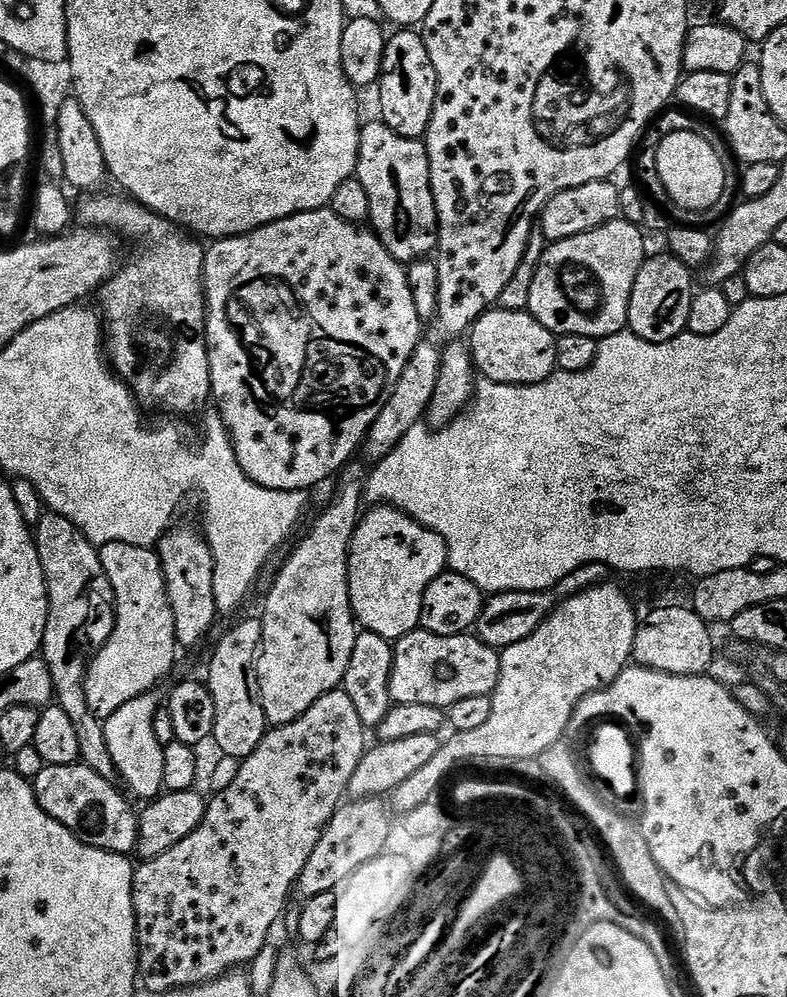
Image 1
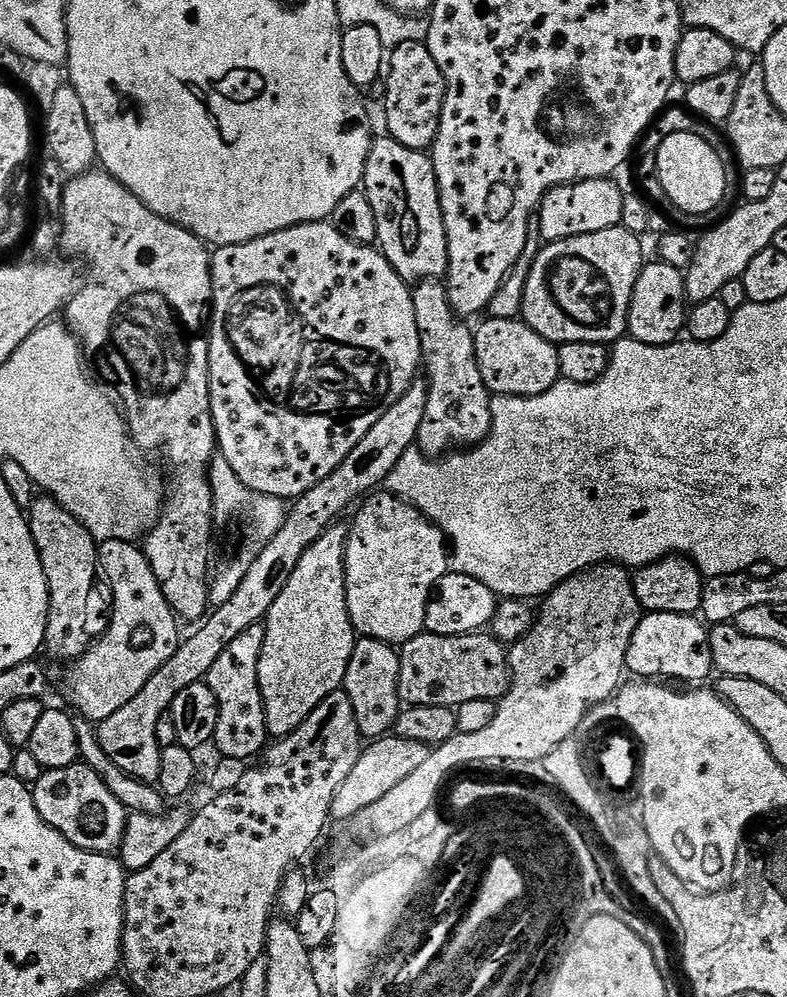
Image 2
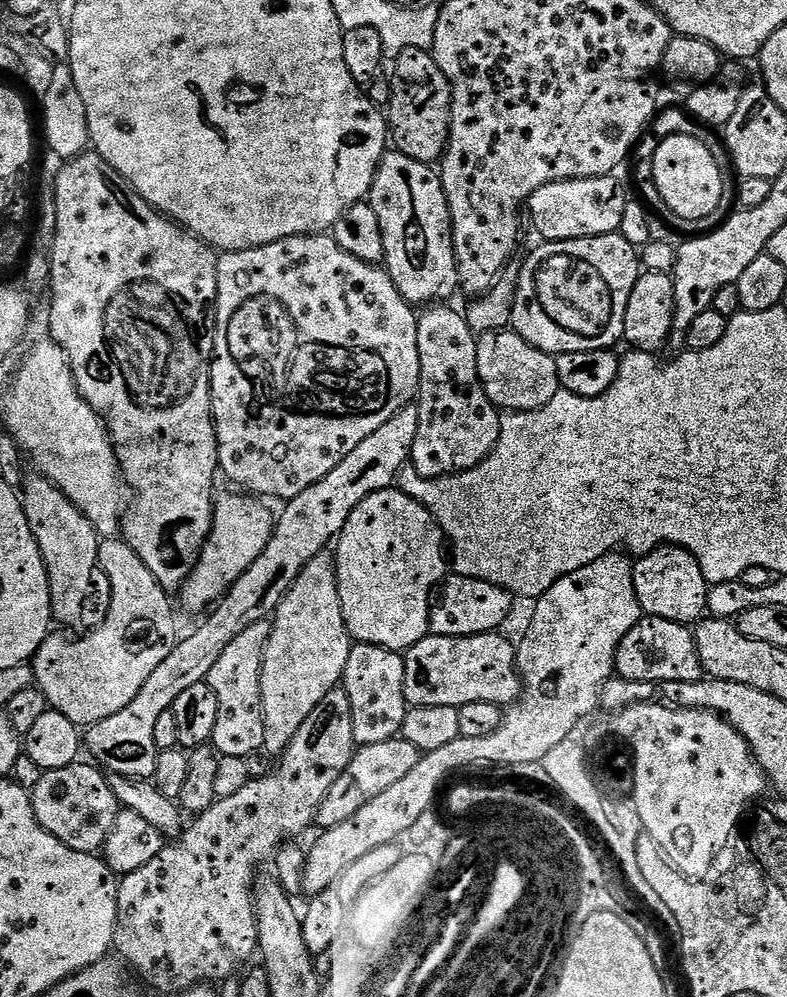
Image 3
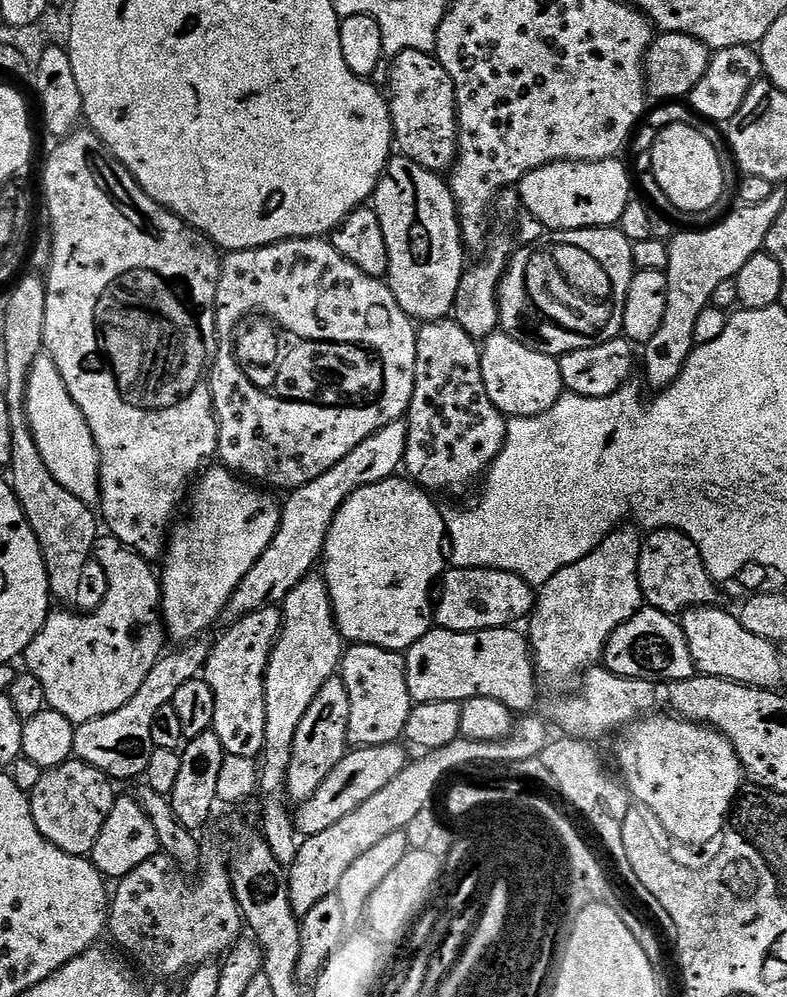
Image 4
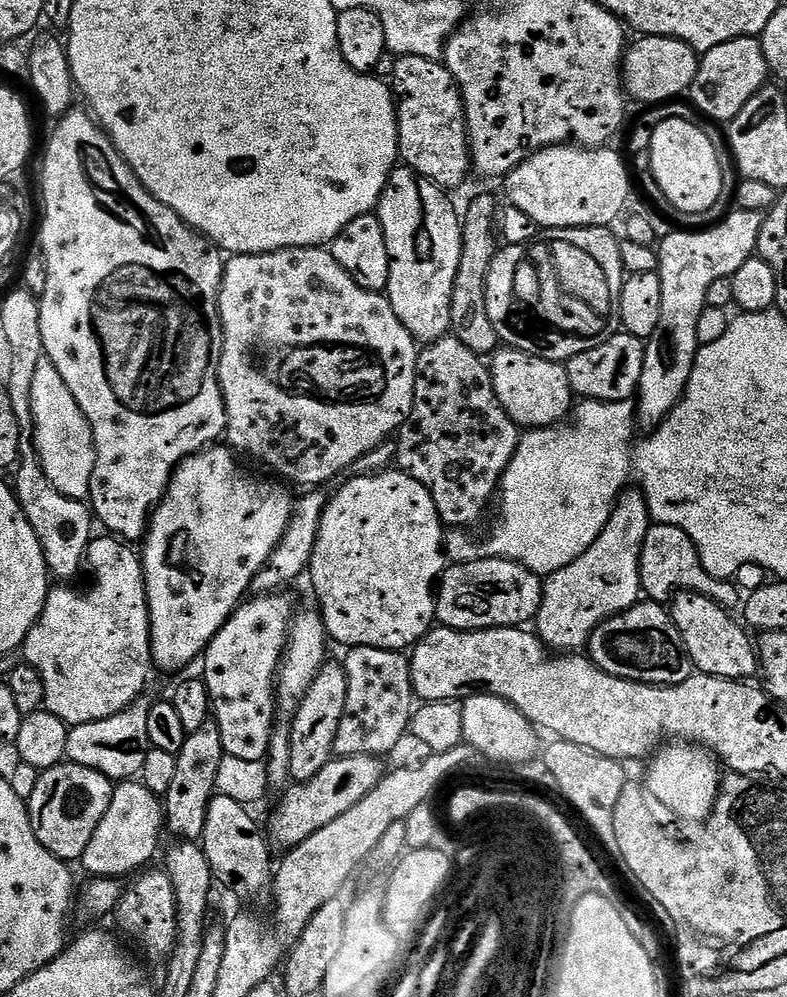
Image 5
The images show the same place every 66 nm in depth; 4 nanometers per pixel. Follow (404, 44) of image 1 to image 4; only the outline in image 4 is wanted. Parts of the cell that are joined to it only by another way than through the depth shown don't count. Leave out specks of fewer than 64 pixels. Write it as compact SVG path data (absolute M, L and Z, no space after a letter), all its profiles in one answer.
M402 50L402 54L391 57L392 96L390 92L390 111L392 113L392 134L399 155L418 162L431 172L443 173L456 163L458 125L456 122L456 91L450 74L440 65L431 52L422 50Z

